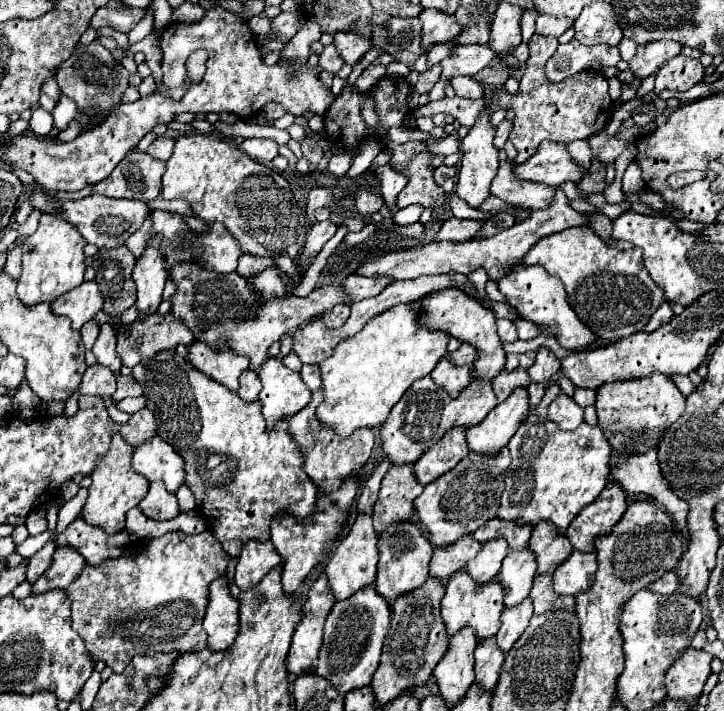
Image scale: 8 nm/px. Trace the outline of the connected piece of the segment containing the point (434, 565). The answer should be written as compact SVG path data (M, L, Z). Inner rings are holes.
M470 534L450 544L450 548L434 548L430 560L430 576L448 580L456 570L460 570L468 560L472 560L478 554L480 546L482 544Z

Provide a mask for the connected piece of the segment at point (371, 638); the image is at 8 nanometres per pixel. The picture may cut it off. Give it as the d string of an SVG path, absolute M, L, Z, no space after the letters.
M372 584L370 588L360 588L354 596L336 602L324 624L324 644L320 648L316 674L328 678L342 694L354 688L368 686L372 674L378 668L388 624L390 624L390 606L384 600L384 596L378 596Z

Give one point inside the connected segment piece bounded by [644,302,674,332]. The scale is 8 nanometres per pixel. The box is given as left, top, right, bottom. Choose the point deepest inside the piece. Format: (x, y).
(663, 315)

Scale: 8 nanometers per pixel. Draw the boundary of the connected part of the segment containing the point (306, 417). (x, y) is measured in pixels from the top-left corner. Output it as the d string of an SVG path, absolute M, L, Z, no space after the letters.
M316 390L312 394L312 400L310 400L308 408L298 412L296 416L288 416L286 422L288 422L290 436L294 438L294 442L298 444L298 448L304 454L304 472L310 476L310 480L314 482L314 486L318 490L322 490L324 494L330 494L336 488L340 488L342 480L346 480L348 476L358 472L368 462L370 452L374 448L374 438L372 438L370 428L358 430L358 432L354 432L354 436L348 436L348 438L338 438L332 432L332 428L318 422L316 414L314 414L320 400L322 400L322 390Z

